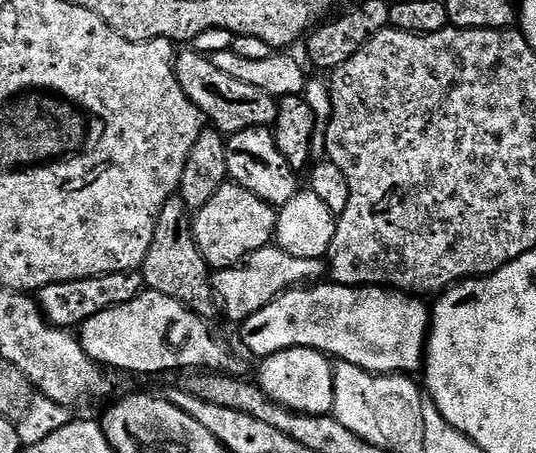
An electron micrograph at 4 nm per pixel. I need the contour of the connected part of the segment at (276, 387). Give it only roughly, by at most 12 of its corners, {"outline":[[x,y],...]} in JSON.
{"outline":[[310,348],[259,359],[270,400],[331,414],[333,363]]}

